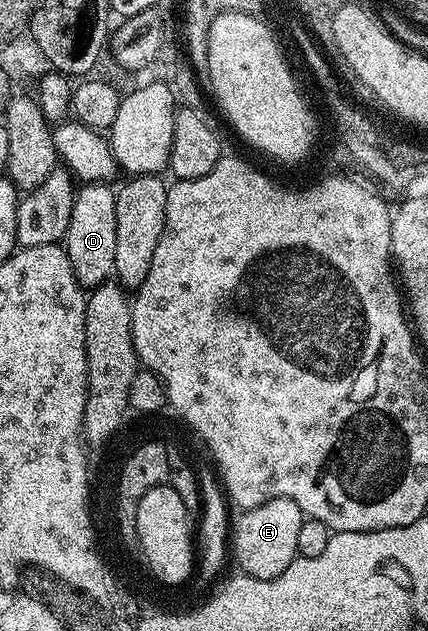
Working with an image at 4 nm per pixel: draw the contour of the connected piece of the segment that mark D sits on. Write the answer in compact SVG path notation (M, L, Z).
M85 183L76 191L64 247L71 267L74 268L75 278L85 288L100 286L113 275L116 247L115 200L115 191L107 183Z

